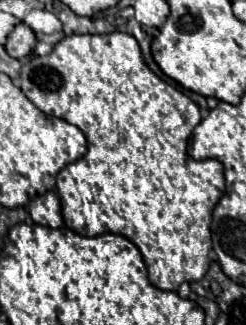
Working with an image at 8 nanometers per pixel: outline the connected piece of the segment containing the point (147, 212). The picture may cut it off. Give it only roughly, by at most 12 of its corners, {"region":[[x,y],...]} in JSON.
{"region":[[123,32],[65,36],[19,88],[77,126],[65,226],[177,292],[209,268],[223,164]]}

